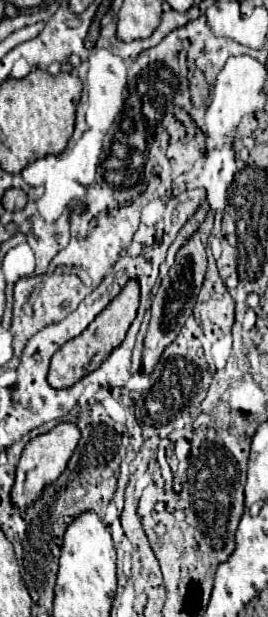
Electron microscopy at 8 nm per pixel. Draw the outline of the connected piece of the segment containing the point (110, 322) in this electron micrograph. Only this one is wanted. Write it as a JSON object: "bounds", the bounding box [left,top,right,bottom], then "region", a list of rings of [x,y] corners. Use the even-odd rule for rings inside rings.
{"bounds":[47,280,139,390],"region":[[[129,280],[129,284],[123,288],[123,292],[85,328],[85,332],[81,336],[69,340],[67,344],[63,344],[63,348],[59,348],[59,352],[55,352],[55,356],[51,358],[51,368],[49,368],[49,376],[47,376],[49,386],[57,388],[57,390],[71,388],[83,376],[97,370],[109,358],[109,354],[125,340],[125,332],[129,330],[131,322],[135,320],[137,306],[139,306],[139,286],[135,280]]]}

